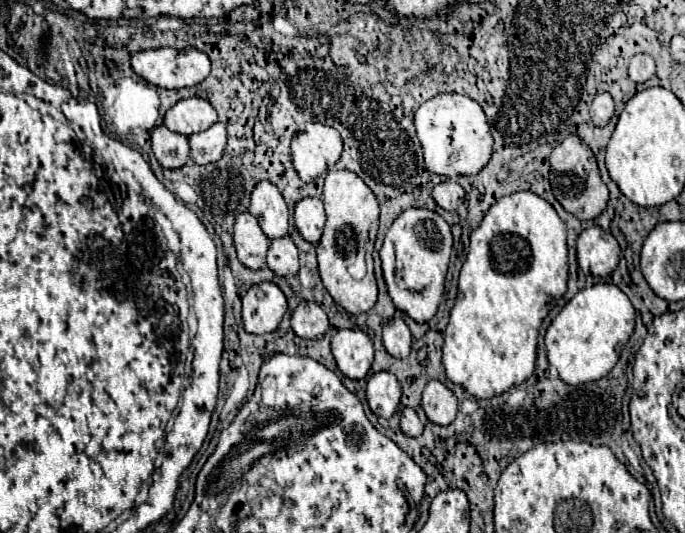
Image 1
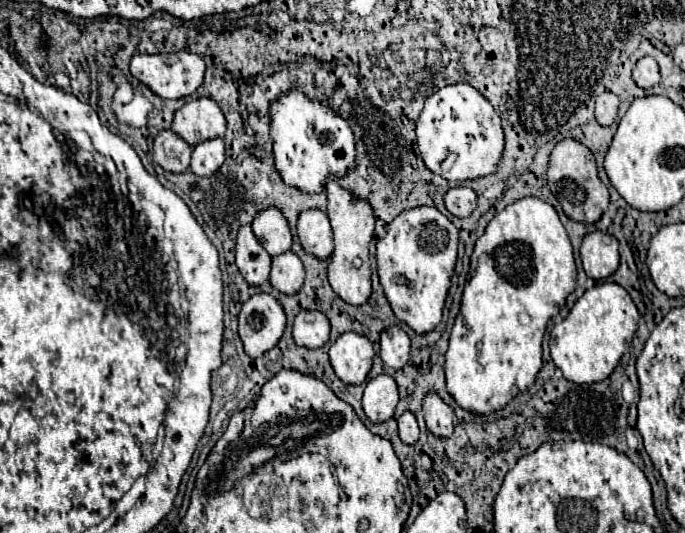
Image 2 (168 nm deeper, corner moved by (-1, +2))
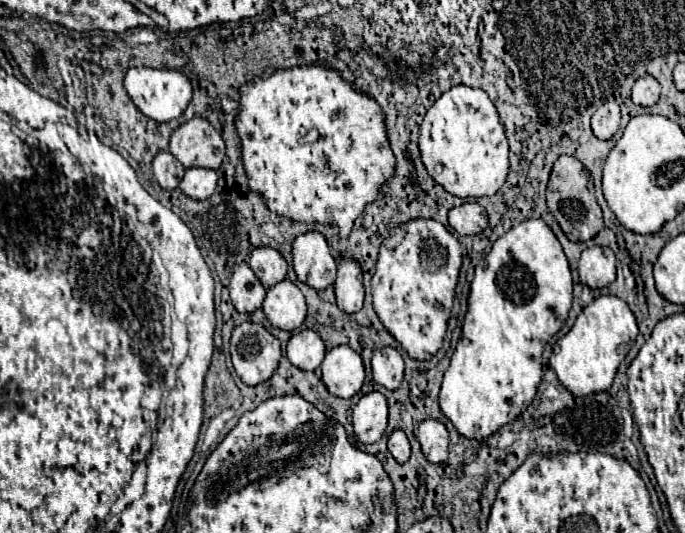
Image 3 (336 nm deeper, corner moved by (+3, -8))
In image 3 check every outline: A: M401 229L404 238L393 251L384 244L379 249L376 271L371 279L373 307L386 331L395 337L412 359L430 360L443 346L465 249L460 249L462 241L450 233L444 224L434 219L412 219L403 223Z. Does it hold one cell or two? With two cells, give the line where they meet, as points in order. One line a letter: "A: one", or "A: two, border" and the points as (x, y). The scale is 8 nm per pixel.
A: one

